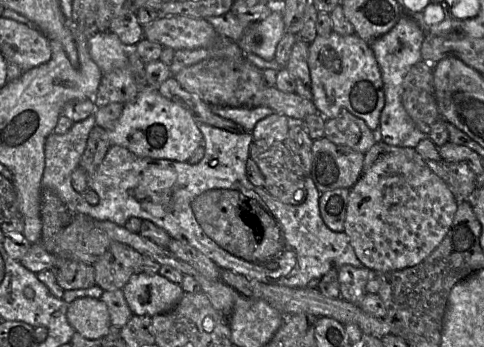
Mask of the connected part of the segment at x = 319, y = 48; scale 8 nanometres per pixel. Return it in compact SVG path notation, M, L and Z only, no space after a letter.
M333 30L327 35L317 35L309 44L308 67L317 113L333 119L347 110L364 120L371 131L378 130L385 94L381 70L370 43L356 34L344 36Z

